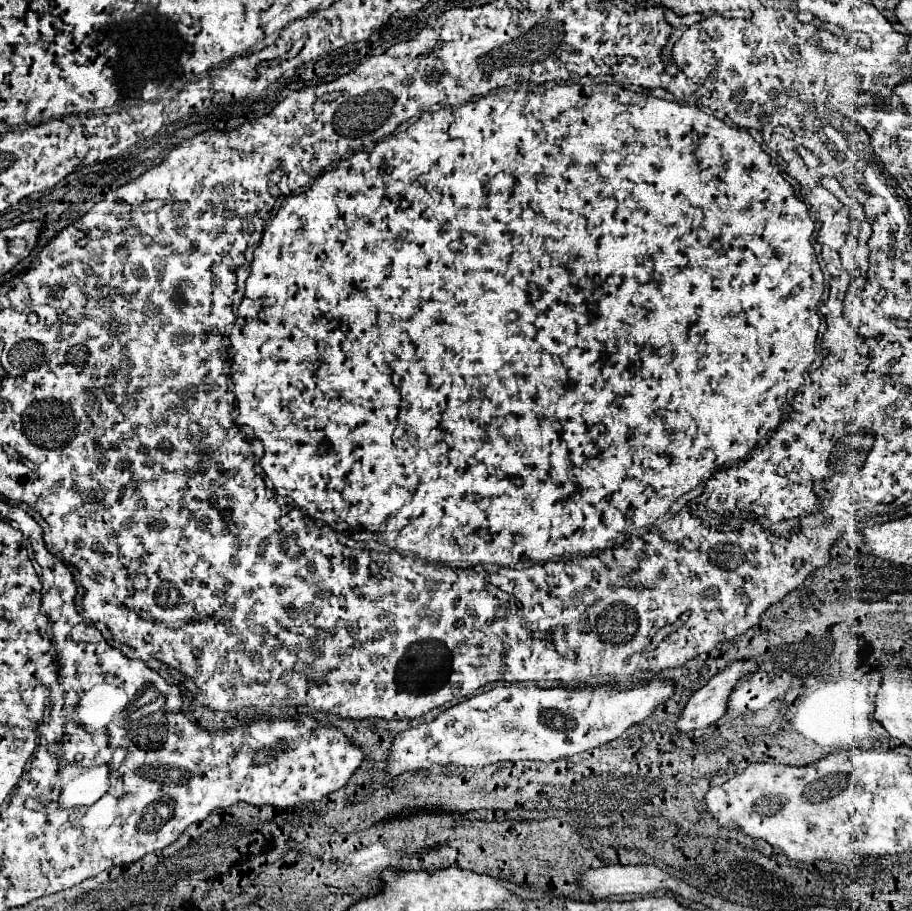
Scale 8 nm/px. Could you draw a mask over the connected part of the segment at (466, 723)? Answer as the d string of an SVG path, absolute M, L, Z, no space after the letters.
M664 679L624 689L496 687L456 703L430 723L398 733L388 751L386 773L390 779L396 779L406 771L424 771L434 765L486 767L498 761L554 761L576 755L620 737L630 725L644 721L672 691L672 683Z

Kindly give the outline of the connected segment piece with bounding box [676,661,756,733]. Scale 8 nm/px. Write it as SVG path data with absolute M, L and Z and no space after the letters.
M736 661L730 667L726 667L722 673L714 675L684 705L682 715L676 721L678 731L688 733L688 731L702 729L702 727L708 727L708 725L716 723L726 711L728 695L734 689L736 681L742 675L752 673L752 671L756 671L754 661Z

